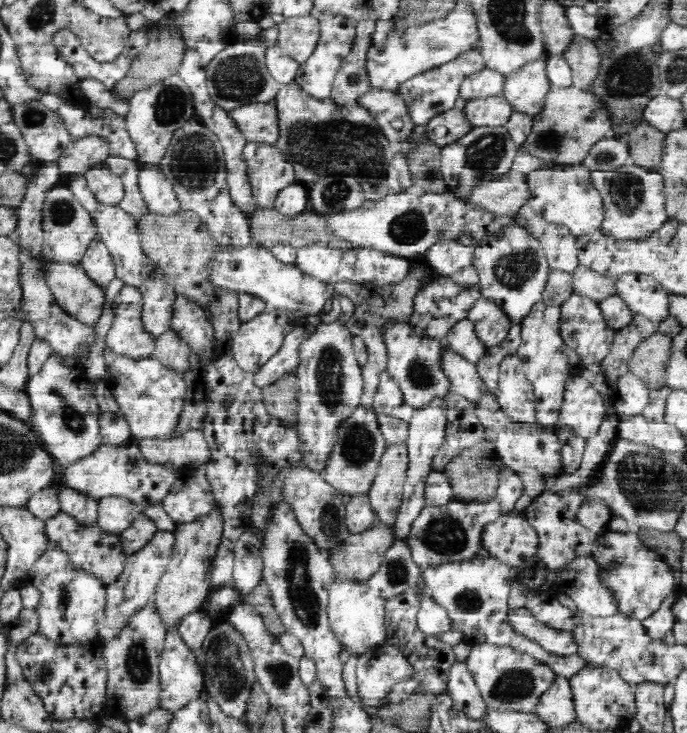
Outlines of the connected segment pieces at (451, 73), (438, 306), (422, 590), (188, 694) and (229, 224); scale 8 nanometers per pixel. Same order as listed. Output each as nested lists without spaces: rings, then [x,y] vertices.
[[[478,44],[474,47],[466,49],[460,55],[455,56],[452,60],[445,62],[443,65],[426,71],[422,76],[416,76],[410,83],[403,83],[397,94],[402,97],[404,107],[408,118],[412,121],[415,127],[425,127],[434,116],[454,108],[455,102],[459,97],[459,88],[466,76],[470,76],[477,70],[482,70],[485,67],[485,60],[482,56]]]
[[[438,276],[428,288],[422,290],[416,298],[416,308],[412,320],[410,320],[409,329],[411,334],[419,340],[427,340],[434,344],[444,343],[448,331],[462,319],[466,319],[467,310],[474,302],[477,294],[477,287],[462,289],[456,282],[451,282],[449,278]]]
[[[424,574],[416,578],[416,584],[410,589],[418,599],[416,627],[426,637],[440,637],[447,632],[454,632],[454,622],[447,611],[431,595]]]
[[[170,632],[166,638],[159,660],[159,709],[170,712],[172,716],[186,709],[191,703],[202,699],[206,693],[204,675],[191,648],[182,643],[178,632]]]
[[[198,120],[185,125],[185,128],[174,134],[160,164],[166,178],[174,187],[181,208],[193,210],[198,214],[212,232],[217,244],[245,245],[250,242],[248,223],[232,199],[222,146],[214,133],[201,125]]]

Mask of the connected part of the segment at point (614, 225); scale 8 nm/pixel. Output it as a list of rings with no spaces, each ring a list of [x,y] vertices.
[[[627,162],[624,166],[616,169],[593,170],[591,175],[593,185],[599,192],[599,198],[601,199],[603,216],[599,230],[605,238],[615,240],[615,242],[644,242],[644,240],[660,233],[671,220],[666,211],[663,176],[658,170],[639,168],[631,162]]]

